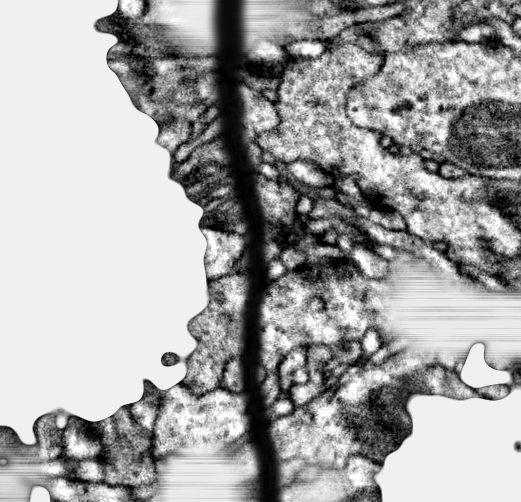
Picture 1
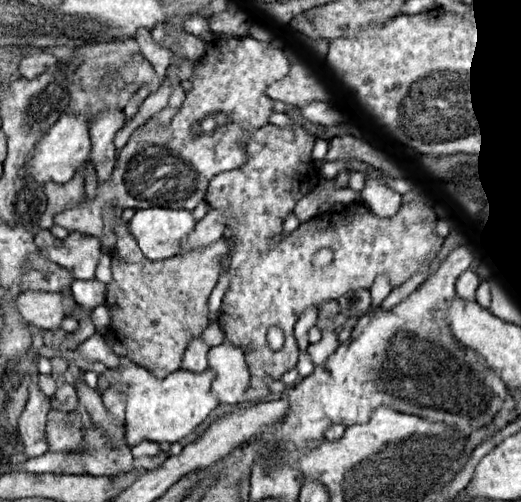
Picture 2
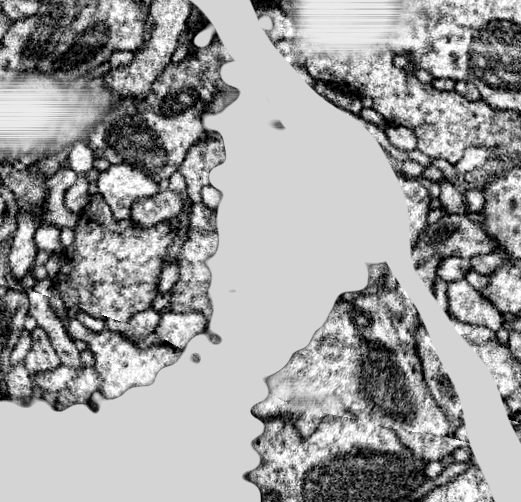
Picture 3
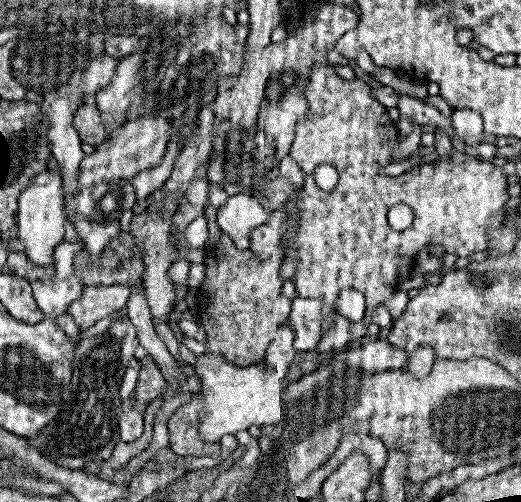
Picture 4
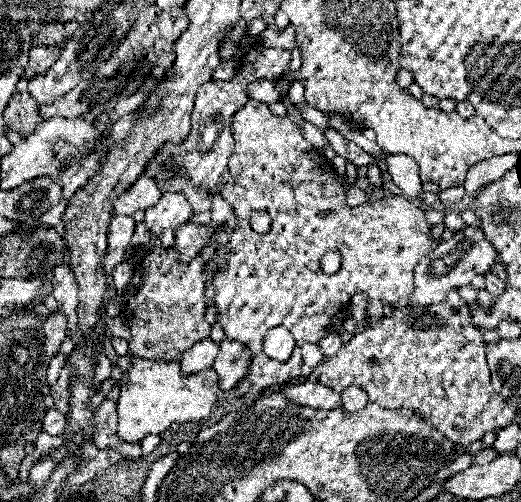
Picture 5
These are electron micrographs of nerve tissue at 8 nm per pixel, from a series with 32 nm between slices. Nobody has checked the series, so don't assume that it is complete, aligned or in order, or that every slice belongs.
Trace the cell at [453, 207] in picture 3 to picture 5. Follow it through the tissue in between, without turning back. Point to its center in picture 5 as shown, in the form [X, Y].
[453, 222]

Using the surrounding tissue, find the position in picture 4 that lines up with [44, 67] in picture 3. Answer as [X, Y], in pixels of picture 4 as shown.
[154, 103]

